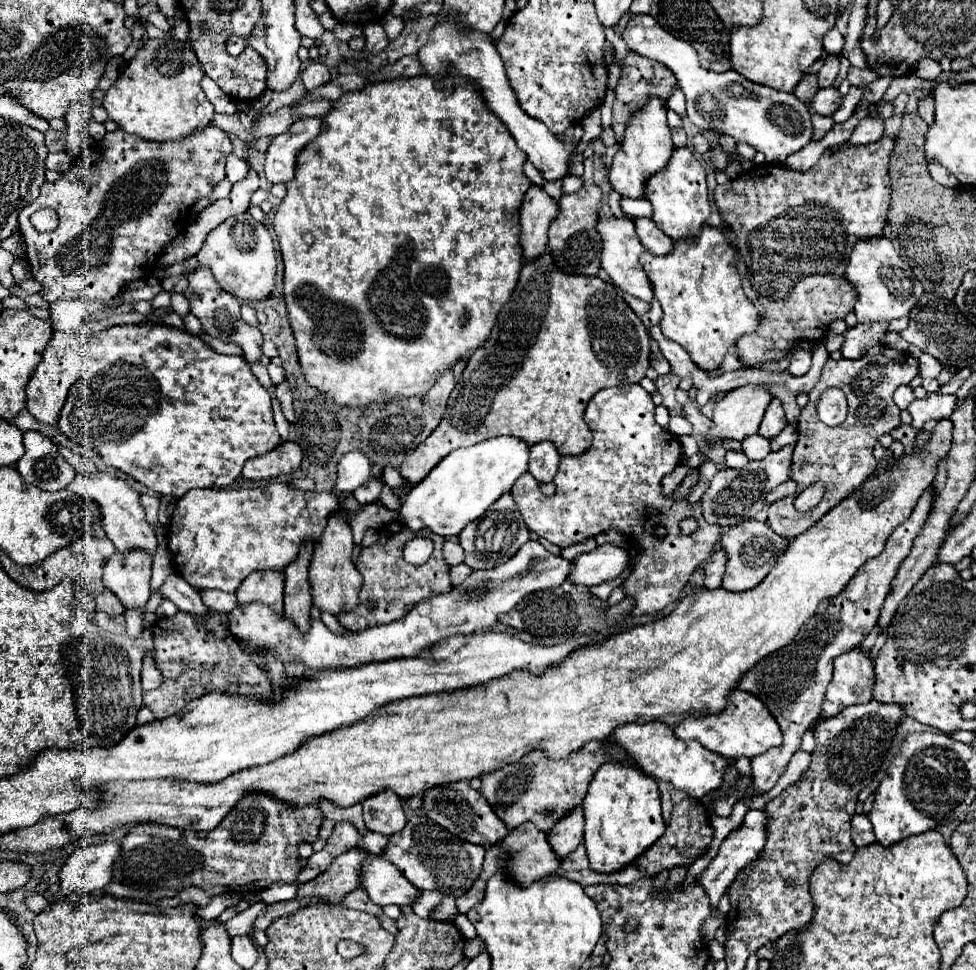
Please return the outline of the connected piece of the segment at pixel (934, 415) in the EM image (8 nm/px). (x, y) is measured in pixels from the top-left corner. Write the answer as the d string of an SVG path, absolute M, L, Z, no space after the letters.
M931 393L927 399L915 399L907 411L913 417L913 427L915 429L923 429L923 425L931 419L945 419L951 417L953 407L957 403L955 395L939 395L939 393Z

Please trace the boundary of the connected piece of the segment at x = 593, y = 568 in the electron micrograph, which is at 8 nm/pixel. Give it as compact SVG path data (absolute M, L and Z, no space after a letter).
M599 545L589 553L581 553L571 561L567 581L575 585L601 585L617 579L627 567L627 551L617 545Z

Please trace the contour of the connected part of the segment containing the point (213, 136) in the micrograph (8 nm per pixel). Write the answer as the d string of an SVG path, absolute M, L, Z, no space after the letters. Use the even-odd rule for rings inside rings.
M207 125L183 141L165 143L145 141L121 129L107 133L97 147L85 153L59 181L45 181L39 197L19 213L19 233L27 245L31 277L43 285L41 297L47 303L61 299L109 301L117 297L127 283L149 277L161 249L189 223L193 201L207 197L213 187L225 179L225 159L229 153L231 141L217 125ZM43 207L55 209L59 217L57 229L49 233L39 233L29 221L29 217Z

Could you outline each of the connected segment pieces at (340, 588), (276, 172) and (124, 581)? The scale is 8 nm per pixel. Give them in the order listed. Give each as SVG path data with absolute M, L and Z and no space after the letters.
M337 513L329 517L329 525L321 537L321 543L315 547L315 555L309 567L311 597L313 597L313 605L319 611L329 611L333 615L339 615L343 611L357 609L363 577L353 565L351 555L353 555L353 535L351 535L349 523L345 519L345 513Z
M303 117L295 121L287 133L275 135L265 161L265 177L269 183L287 183L295 177L297 155L309 141L321 133L321 119Z
M117 553L107 561L103 583L123 603L125 611L147 605L151 595L151 561L147 553Z

